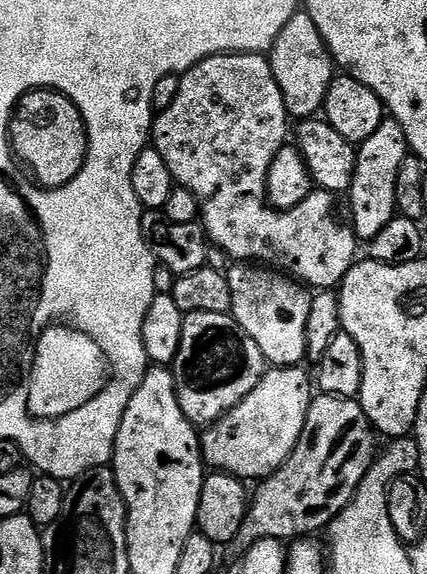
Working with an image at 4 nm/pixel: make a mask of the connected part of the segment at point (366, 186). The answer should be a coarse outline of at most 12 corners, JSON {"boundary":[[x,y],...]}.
{"boundary":[[385,118],[358,145],[350,227],[369,242],[397,215],[405,130]]}

